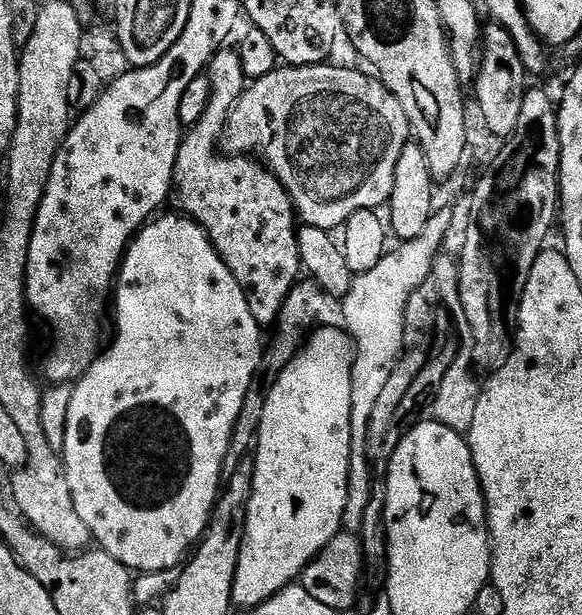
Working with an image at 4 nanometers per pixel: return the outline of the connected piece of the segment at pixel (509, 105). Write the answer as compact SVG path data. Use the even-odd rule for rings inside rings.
M488 23L482 29L482 48L478 53L478 72L474 78L476 105L484 125L499 139L507 139L518 127L522 115L522 99L528 94L530 76L522 65L521 56L510 32L498 24Z

